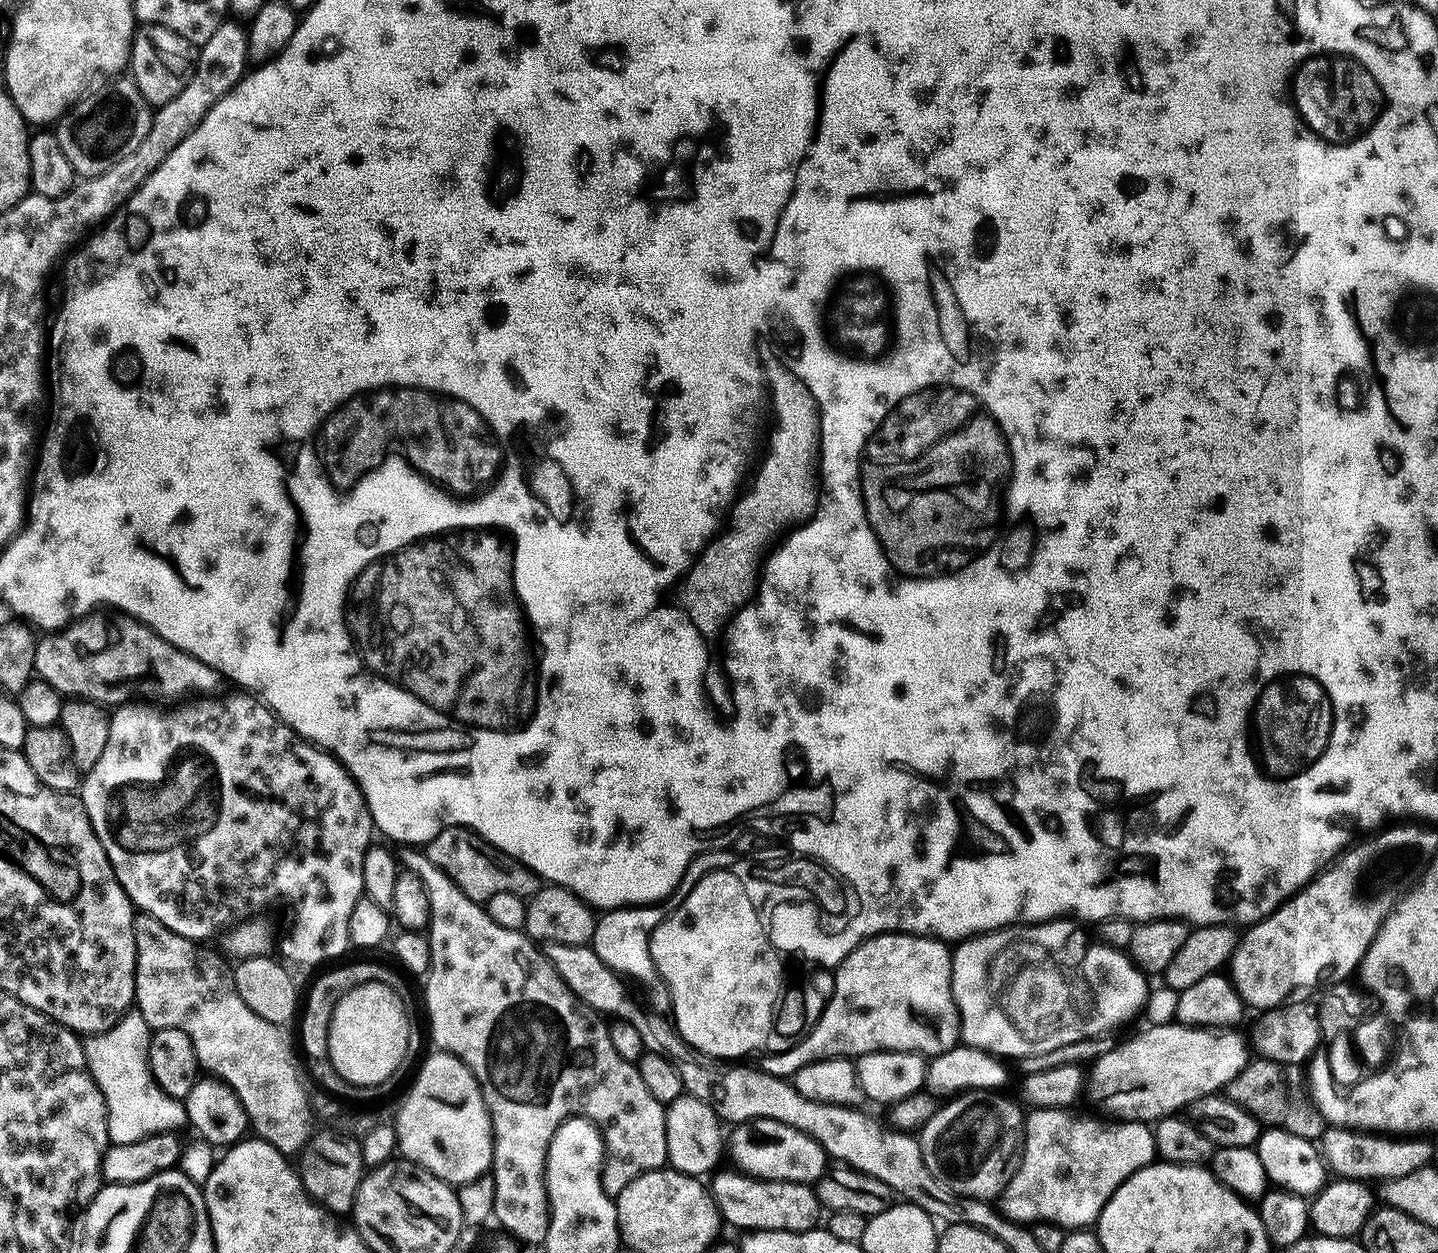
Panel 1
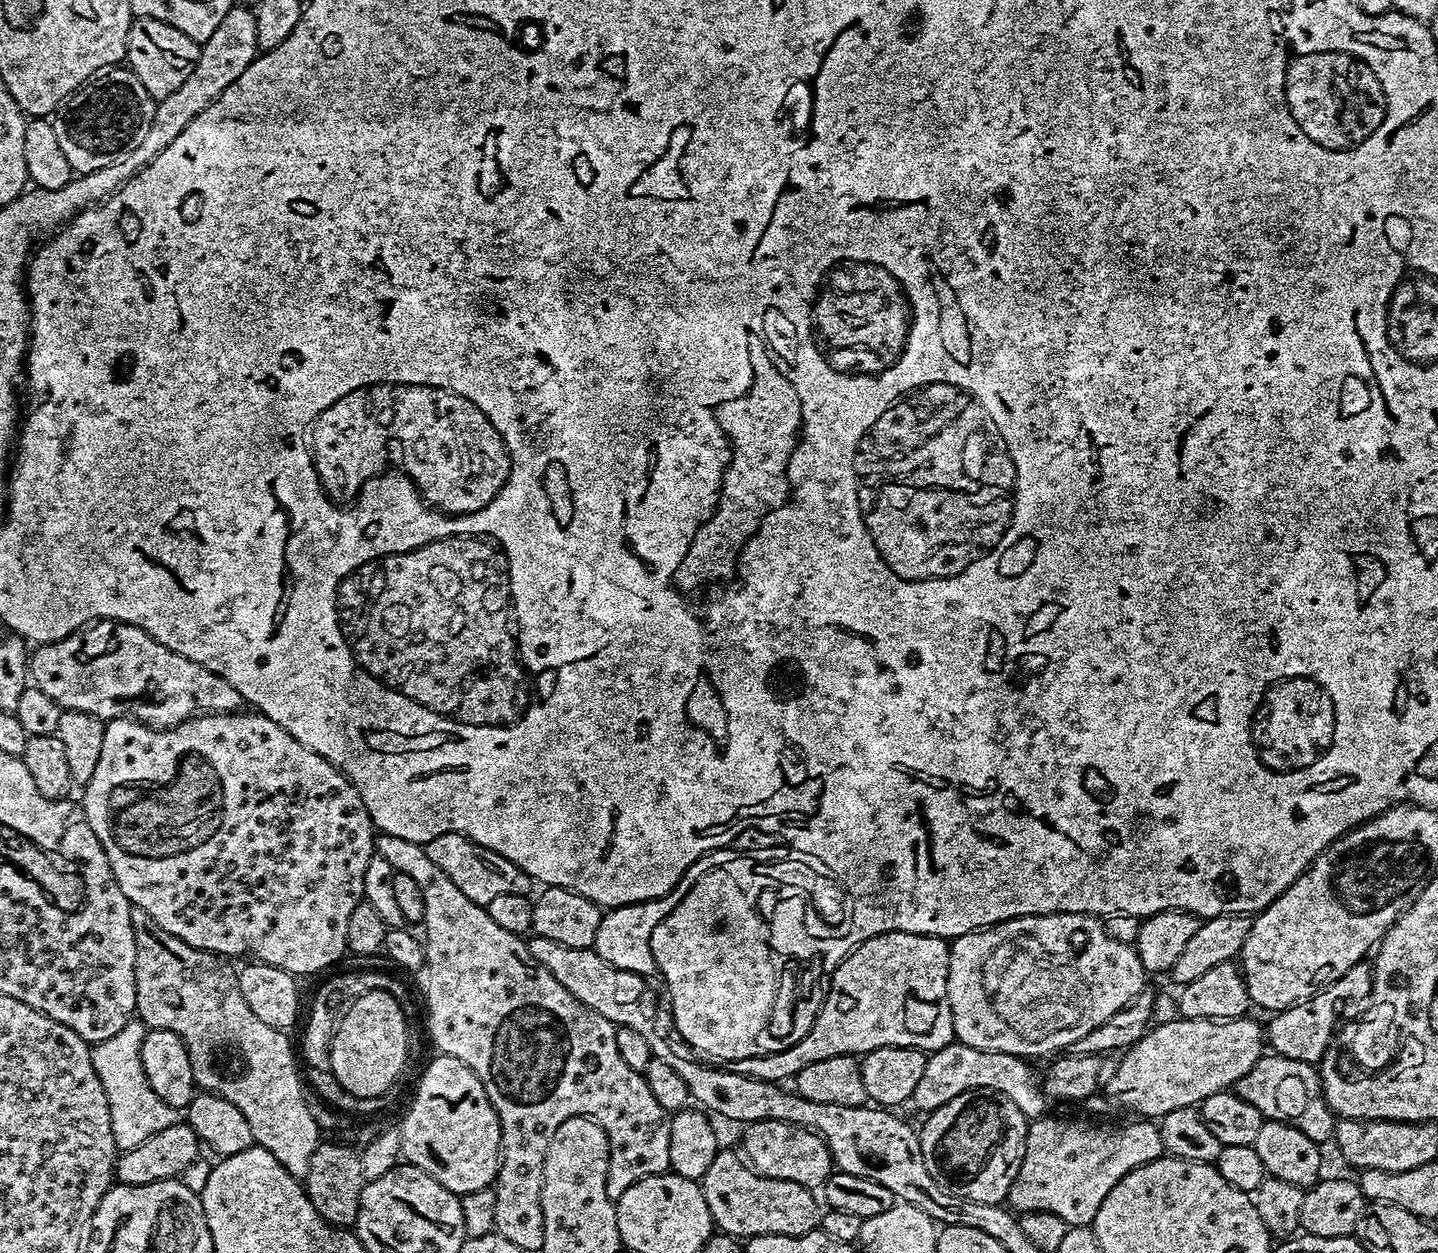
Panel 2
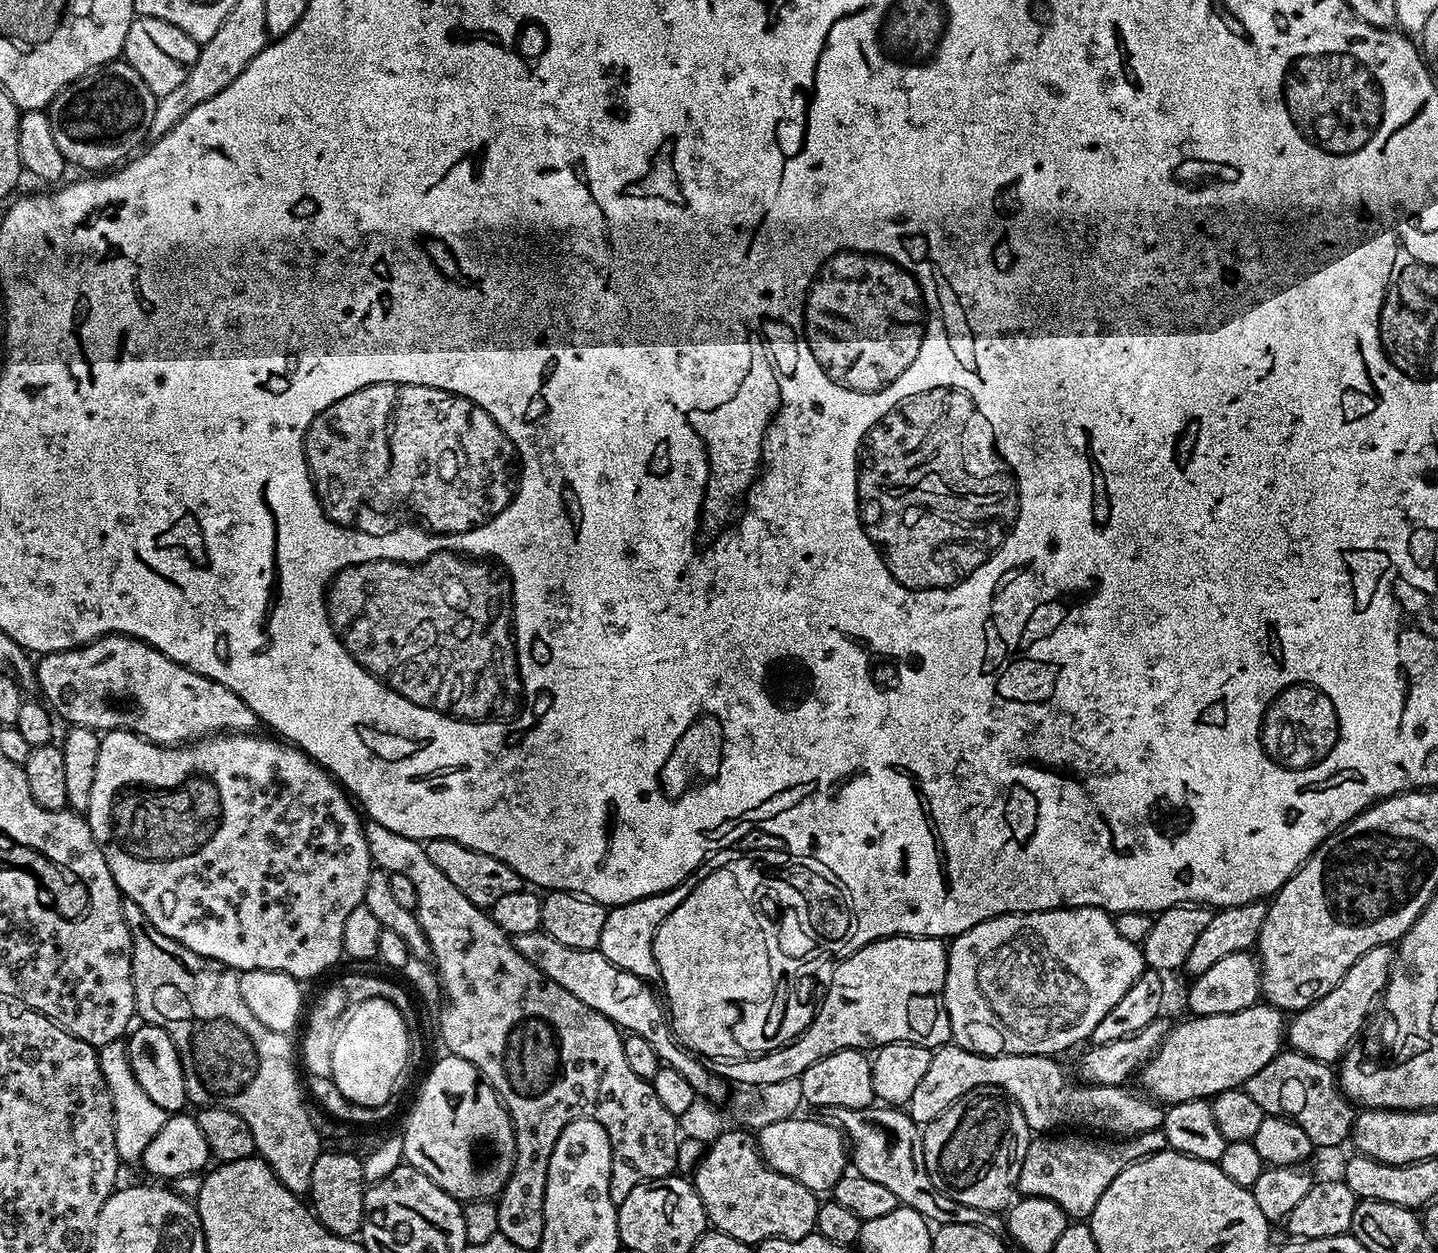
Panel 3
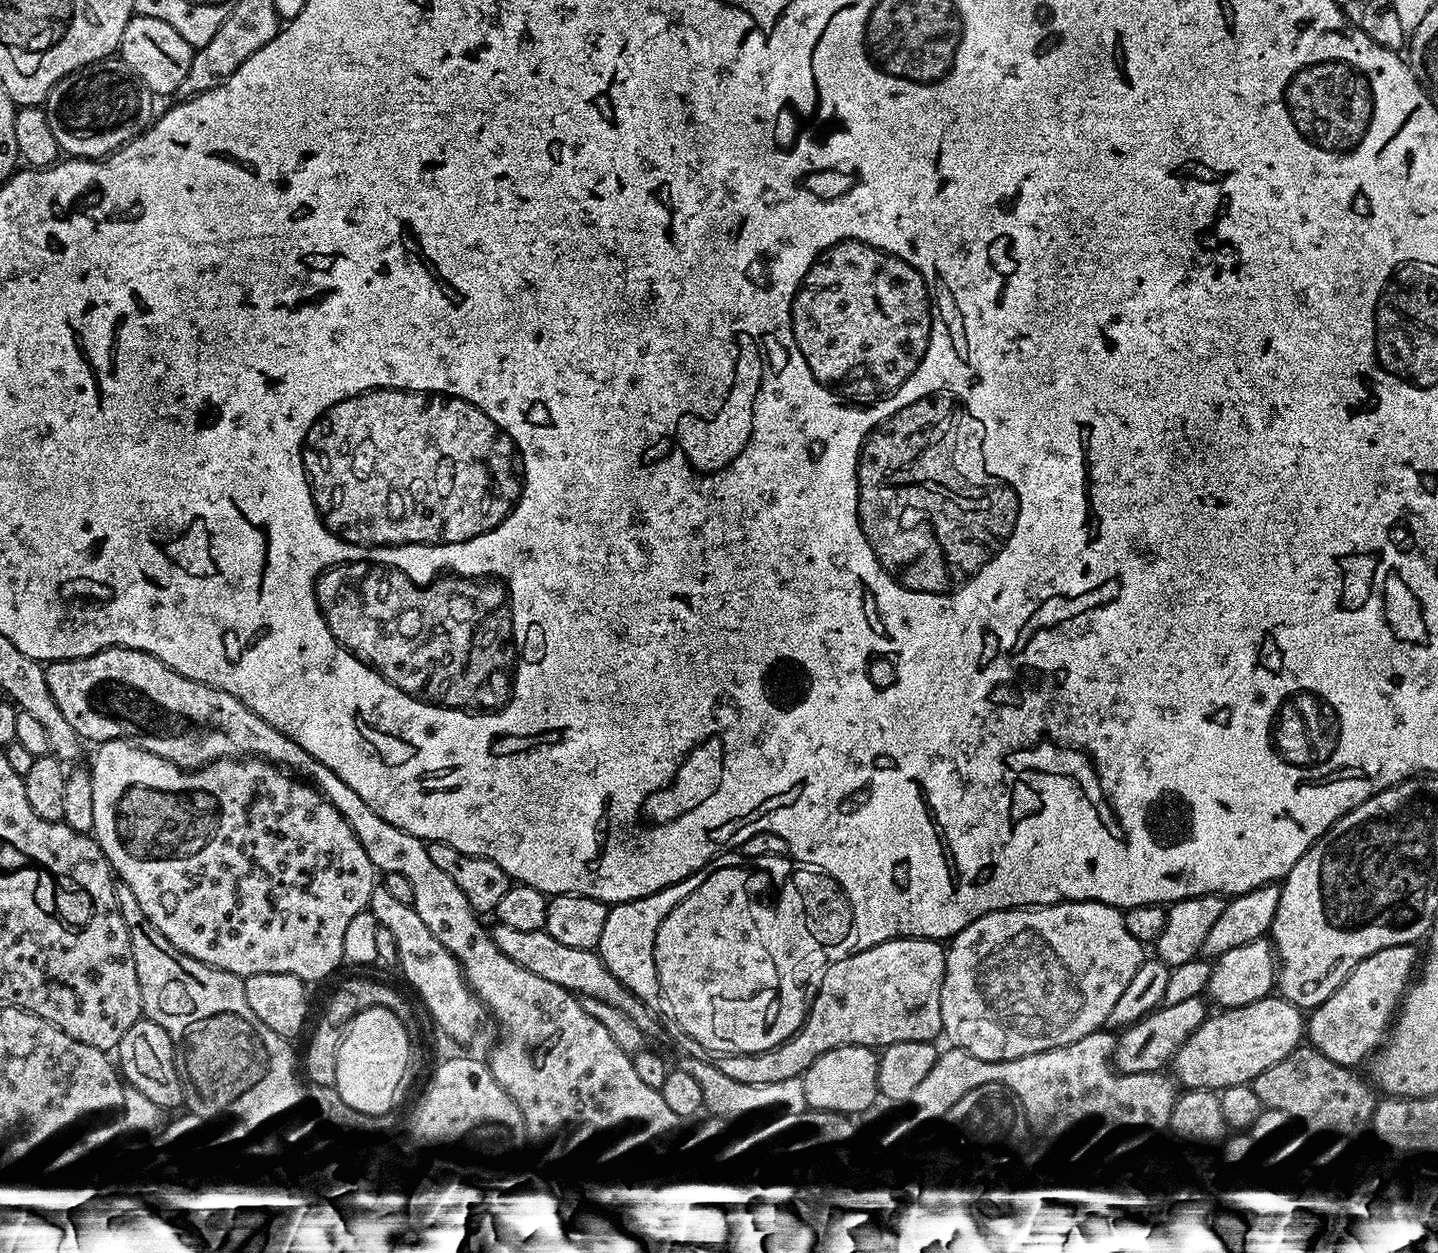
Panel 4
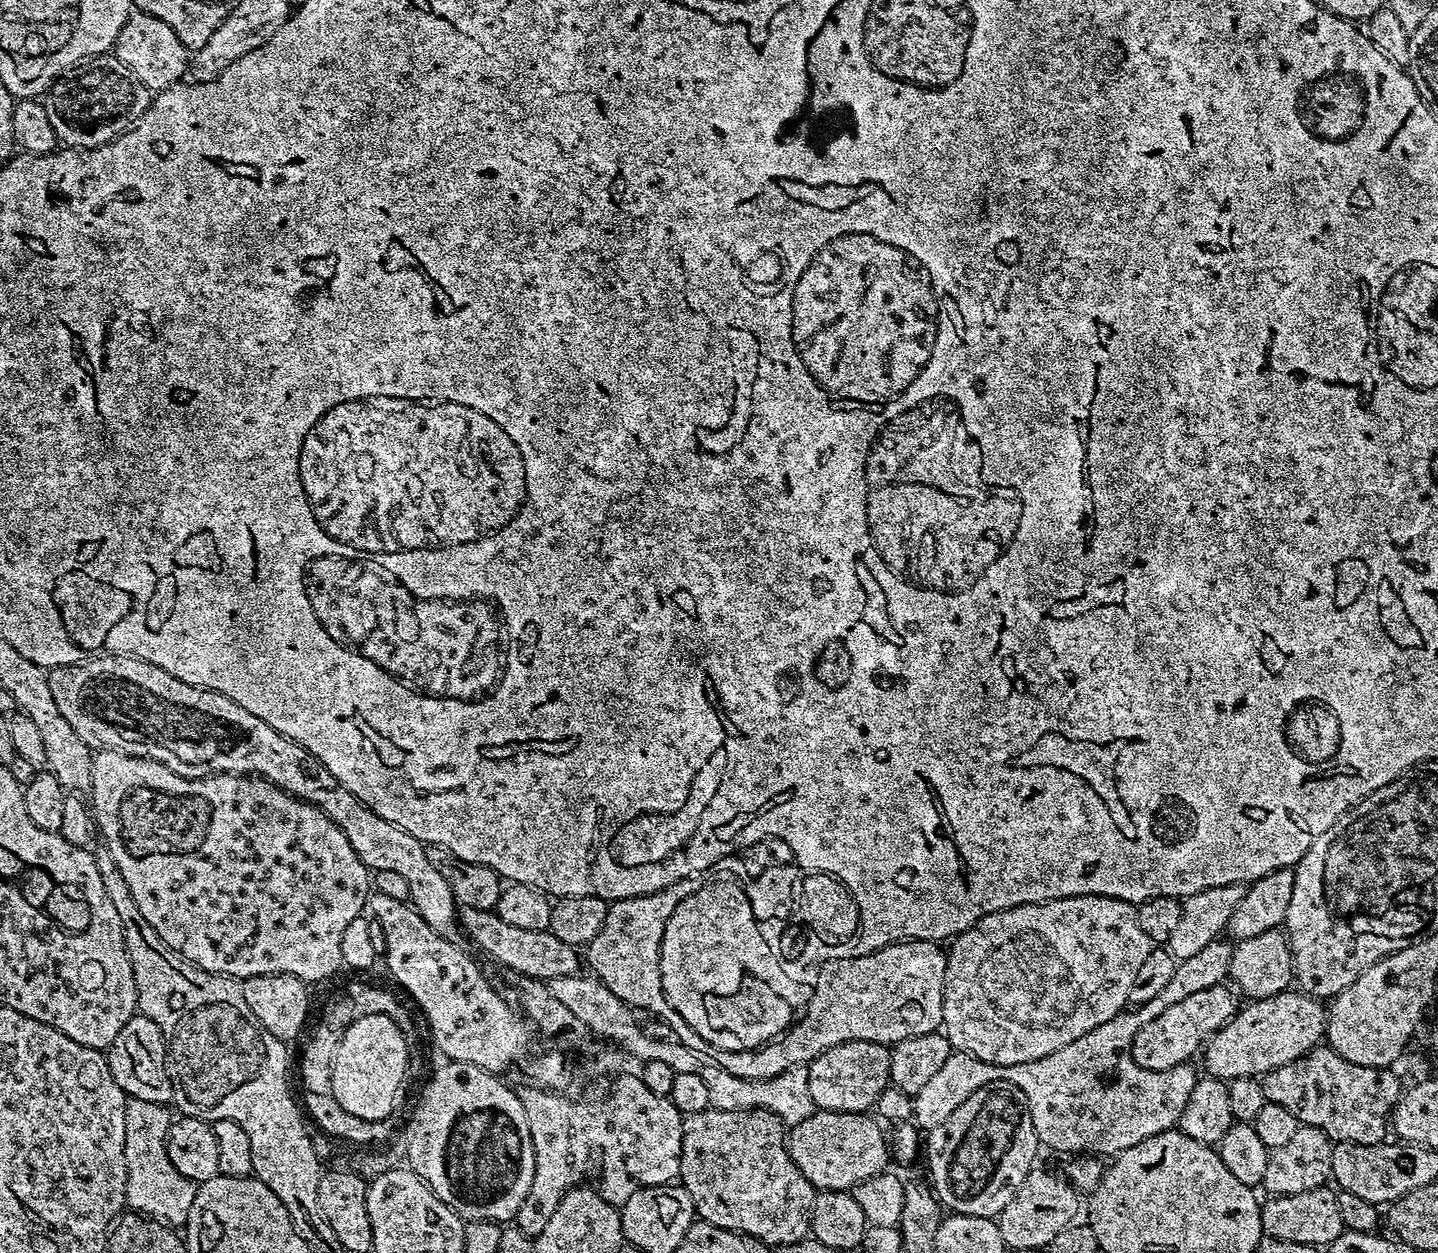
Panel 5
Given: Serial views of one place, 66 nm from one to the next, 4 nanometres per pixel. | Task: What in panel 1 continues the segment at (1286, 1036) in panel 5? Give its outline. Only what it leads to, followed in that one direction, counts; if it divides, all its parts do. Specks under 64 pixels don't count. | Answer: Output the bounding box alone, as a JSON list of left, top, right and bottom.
[1088,1022,1250,1122]

